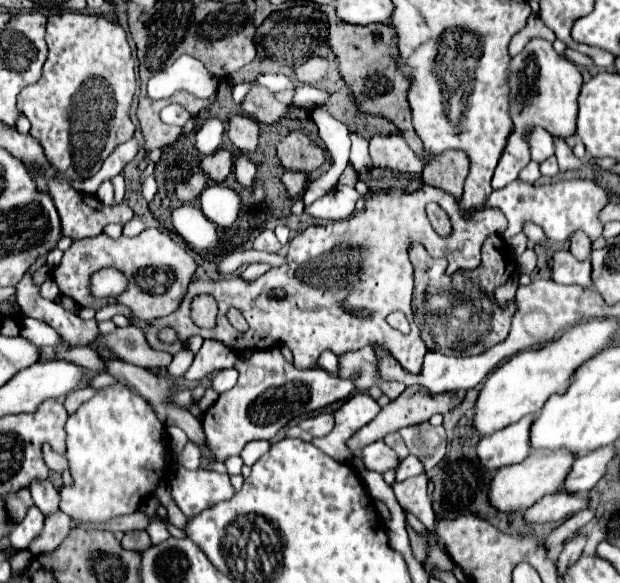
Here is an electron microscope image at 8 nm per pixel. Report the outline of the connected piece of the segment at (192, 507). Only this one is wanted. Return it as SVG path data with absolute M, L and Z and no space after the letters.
M177 466L171 478L171 496L175 504L187 518L201 514L205 508L229 500L235 494L235 488L229 482L227 474L211 470L187 470Z

